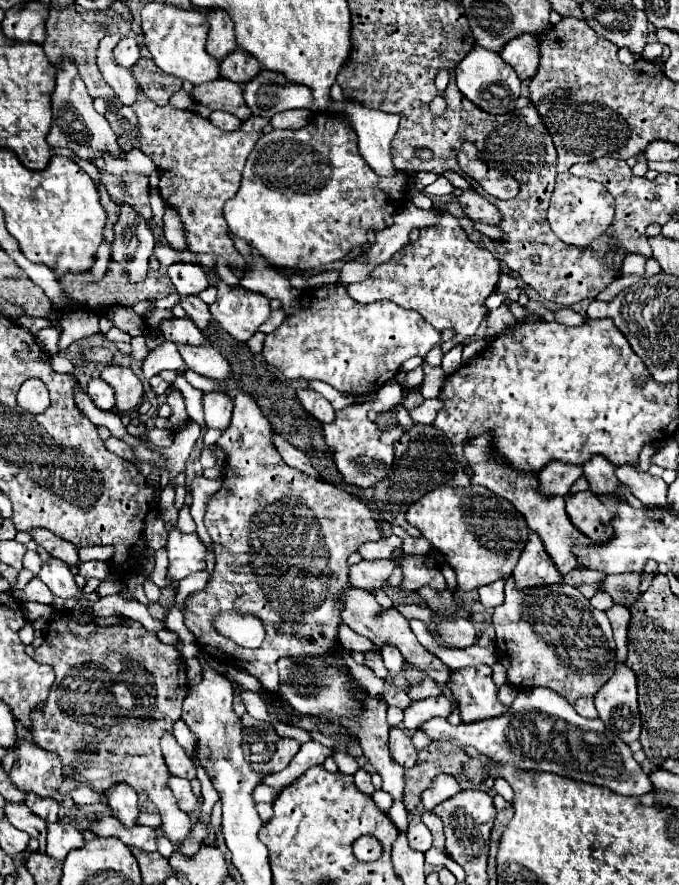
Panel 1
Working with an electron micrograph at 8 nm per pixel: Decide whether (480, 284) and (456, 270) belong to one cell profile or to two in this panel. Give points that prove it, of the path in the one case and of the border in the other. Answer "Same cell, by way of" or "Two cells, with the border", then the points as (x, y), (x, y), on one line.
Same cell, by way of (464, 277)

